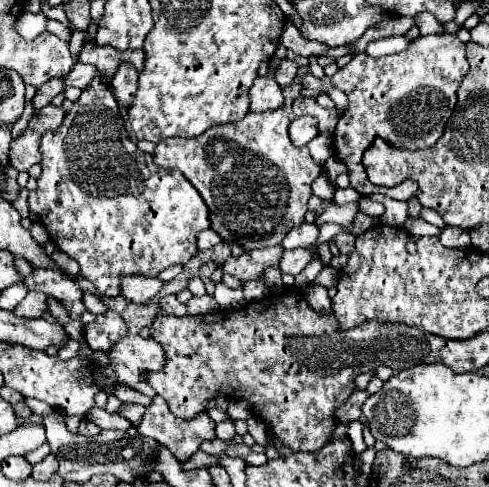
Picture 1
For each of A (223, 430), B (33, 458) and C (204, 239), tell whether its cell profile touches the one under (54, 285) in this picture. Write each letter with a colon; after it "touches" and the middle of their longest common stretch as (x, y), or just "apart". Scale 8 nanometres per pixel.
A: apart
B: apart
C: apart

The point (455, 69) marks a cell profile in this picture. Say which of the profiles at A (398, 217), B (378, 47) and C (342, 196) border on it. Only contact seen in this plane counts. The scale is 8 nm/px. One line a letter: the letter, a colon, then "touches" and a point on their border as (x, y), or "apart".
A: touches (387, 197)
B: touches (386, 54)
C: touches (356, 190)

